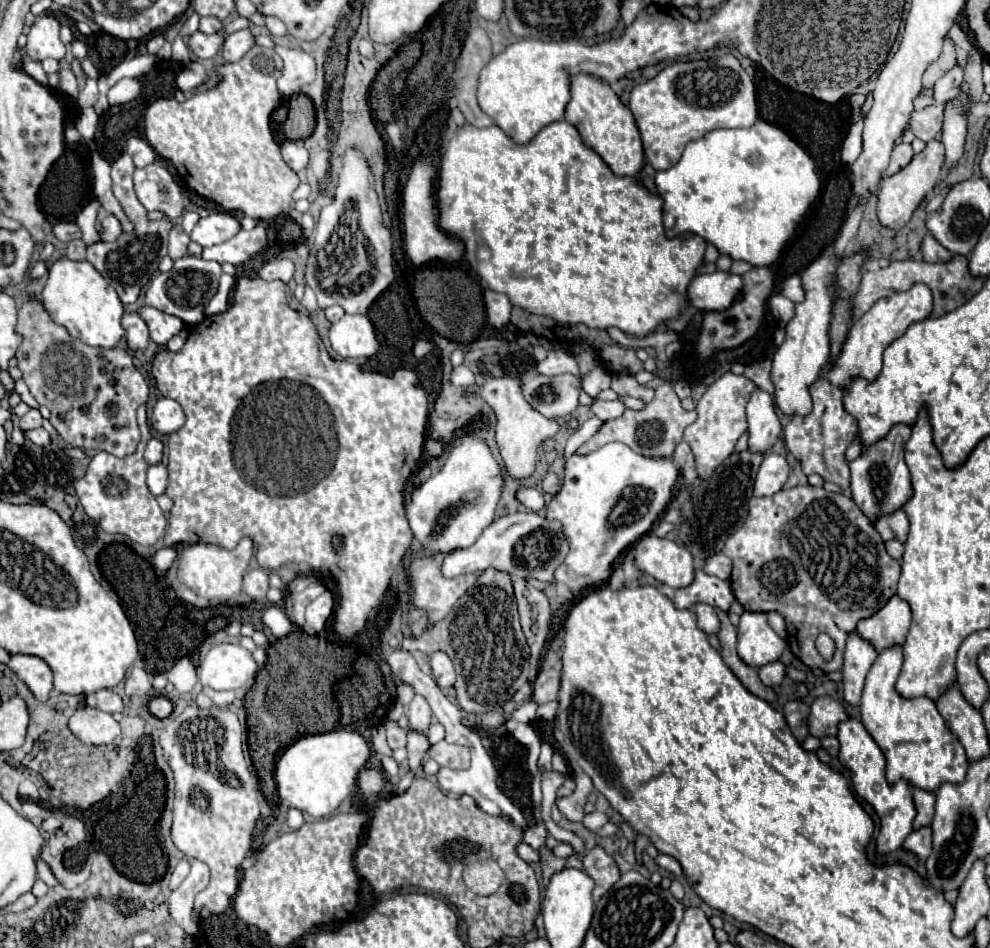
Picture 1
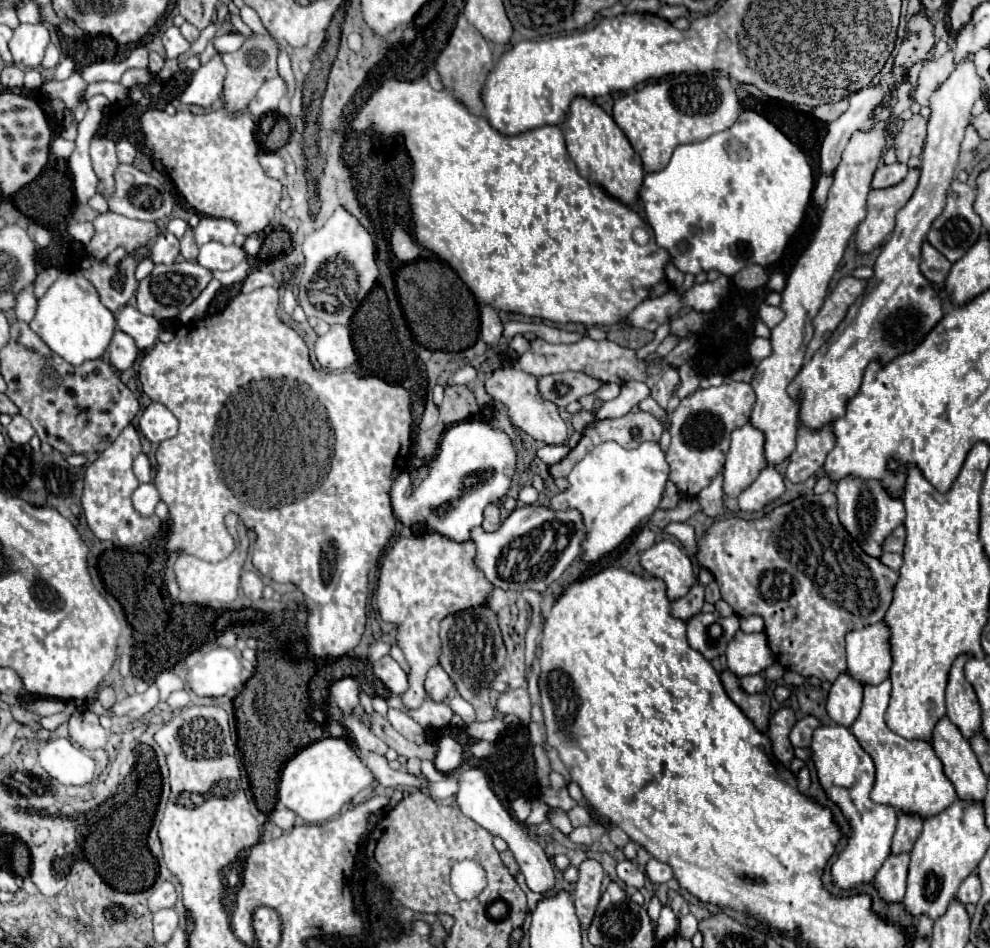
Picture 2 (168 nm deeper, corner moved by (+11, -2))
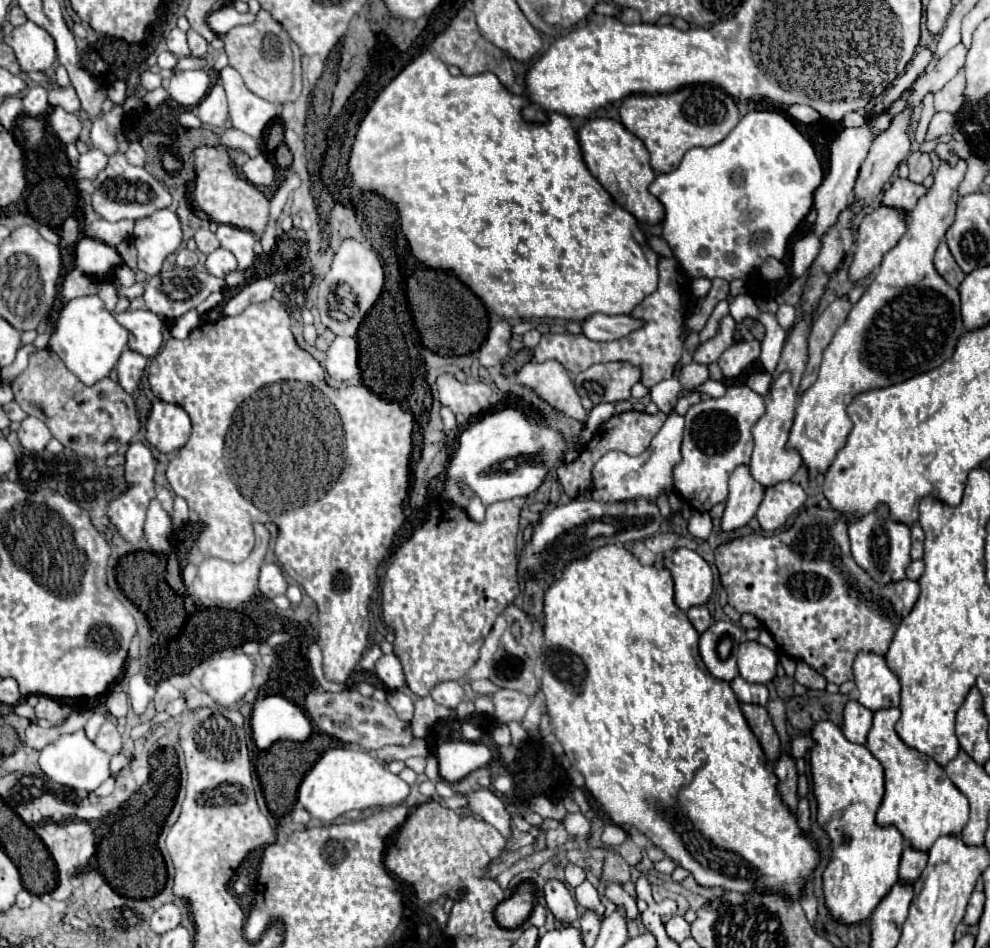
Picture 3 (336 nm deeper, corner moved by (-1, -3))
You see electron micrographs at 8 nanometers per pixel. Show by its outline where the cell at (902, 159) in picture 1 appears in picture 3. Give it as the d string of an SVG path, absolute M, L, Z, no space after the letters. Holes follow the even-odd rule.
M894 179L894 183L890 185L890 189L884 191L884 199L882 203L886 207L894 207L894 209L902 209L906 215L912 213L914 205L918 203L920 197L926 195L924 185L916 185L908 179Z

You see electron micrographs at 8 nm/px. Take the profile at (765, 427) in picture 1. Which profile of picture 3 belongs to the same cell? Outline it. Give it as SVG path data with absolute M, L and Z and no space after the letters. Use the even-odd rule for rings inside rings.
M746 465L738 467L730 477L730 497L726 501L726 509L722 515L720 529L736 531L750 523L756 515L756 509L764 497L764 487L756 483Z

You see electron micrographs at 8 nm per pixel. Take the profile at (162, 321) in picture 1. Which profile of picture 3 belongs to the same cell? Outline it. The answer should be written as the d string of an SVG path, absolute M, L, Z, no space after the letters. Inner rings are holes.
M126 311L116 315L116 321L126 327L130 339L128 347L144 357L154 357L162 345L164 323L150 311Z

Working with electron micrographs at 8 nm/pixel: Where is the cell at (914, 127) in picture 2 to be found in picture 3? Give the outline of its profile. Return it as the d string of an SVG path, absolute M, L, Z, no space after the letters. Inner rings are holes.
M912 153L908 159L908 167L910 167L910 181L914 183L922 183L930 173L932 173L932 161L928 155L922 155L922 153Z

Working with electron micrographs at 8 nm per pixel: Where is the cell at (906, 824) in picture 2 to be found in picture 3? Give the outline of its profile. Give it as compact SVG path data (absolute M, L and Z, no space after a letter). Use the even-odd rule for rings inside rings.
M908 845L902 853L902 859L900 859L900 881L914 885L914 881L918 879L918 873L922 873L922 869L926 867L926 861L928 861L926 853L914 851Z

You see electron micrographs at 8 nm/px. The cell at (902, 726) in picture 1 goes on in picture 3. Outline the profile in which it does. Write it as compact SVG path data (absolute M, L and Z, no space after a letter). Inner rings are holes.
M896 707L876 711L866 741L866 749L884 767L884 799L876 813L876 823L882 827L896 827L912 849L926 853L938 837L954 835L964 829L968 821L968 799L956 789L934 759L902 743L894 731L898 719L900 709Z

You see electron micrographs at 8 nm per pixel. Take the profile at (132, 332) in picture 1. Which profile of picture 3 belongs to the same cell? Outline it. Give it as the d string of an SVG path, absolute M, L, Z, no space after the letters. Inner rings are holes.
M124 349L124 353L116 363L116 371L118 371L118 383L122 385L122 389L126 389L126 393L134 393L134 389L140 383L144 367L146 367L146 359L142 355Z

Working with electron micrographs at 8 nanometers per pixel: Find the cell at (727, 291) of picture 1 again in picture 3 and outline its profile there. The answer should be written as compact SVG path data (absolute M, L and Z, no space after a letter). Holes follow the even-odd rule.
M594 313L582 321L582 335L592 341L612 341L628 335L632 329L638 329L642 321L628 315L604 315Z

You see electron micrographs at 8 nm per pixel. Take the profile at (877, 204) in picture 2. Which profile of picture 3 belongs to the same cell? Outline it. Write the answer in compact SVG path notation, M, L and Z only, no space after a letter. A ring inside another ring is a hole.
M880 205L868 213L858 225L856 249L848 269L852 283L866 279L882 261L882 257L900 241L906 231L906 213Z

